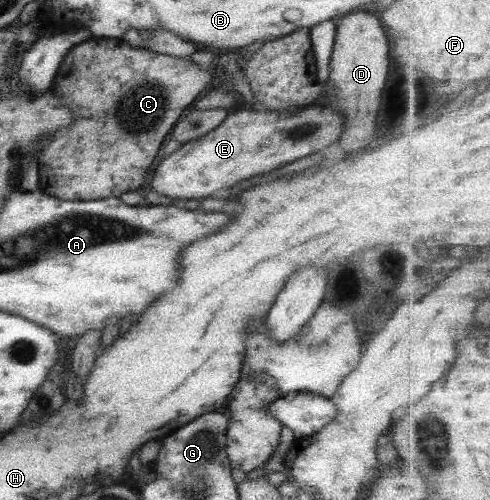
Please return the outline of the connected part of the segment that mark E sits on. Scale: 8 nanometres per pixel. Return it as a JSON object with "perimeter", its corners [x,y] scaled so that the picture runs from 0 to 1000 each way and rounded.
{"perimeter":[[[635,210],[606,220],[469,222],[441,256],[369,288],[318,332],[302,372],[306,382],[351,400],[420,396],[465,382],[490,360],[592,328],[653,302],[688,280],[700,232],[682,210]]]}

